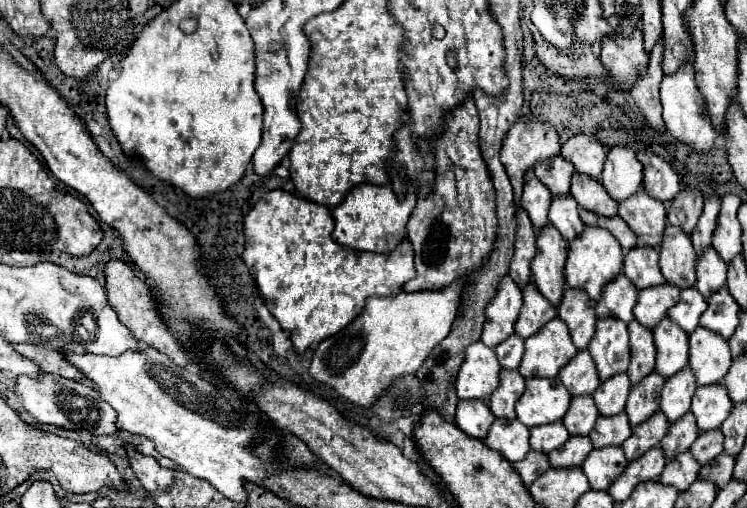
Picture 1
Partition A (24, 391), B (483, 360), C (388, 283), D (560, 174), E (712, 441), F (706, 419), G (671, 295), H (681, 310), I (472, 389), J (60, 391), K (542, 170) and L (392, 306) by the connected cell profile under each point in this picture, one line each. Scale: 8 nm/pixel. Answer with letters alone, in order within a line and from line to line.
A J
B I
C
D K
E
F
G
H
L

